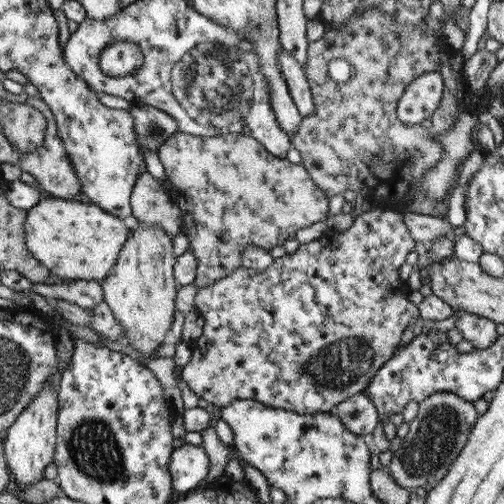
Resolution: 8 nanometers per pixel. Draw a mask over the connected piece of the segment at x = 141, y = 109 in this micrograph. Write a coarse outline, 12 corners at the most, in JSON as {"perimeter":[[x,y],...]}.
{"perimeter":[[131,105],[142,148],[158,152],[178,130],[168,113]]}

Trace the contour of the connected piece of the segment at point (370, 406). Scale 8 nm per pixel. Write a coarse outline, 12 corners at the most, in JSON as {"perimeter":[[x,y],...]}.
{"perimeter":[[366,393],[337,404],[338,419],[357,436],[376,427],[378,411]]}

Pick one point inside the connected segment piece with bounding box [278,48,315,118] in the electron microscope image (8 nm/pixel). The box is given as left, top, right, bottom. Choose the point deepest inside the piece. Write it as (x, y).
(295, 78)

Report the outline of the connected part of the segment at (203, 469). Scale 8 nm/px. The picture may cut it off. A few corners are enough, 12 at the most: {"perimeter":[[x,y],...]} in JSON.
{"perimeter":[[183,445],[168,461],[174,492],[188,492],[208,476],[202,446]]}

